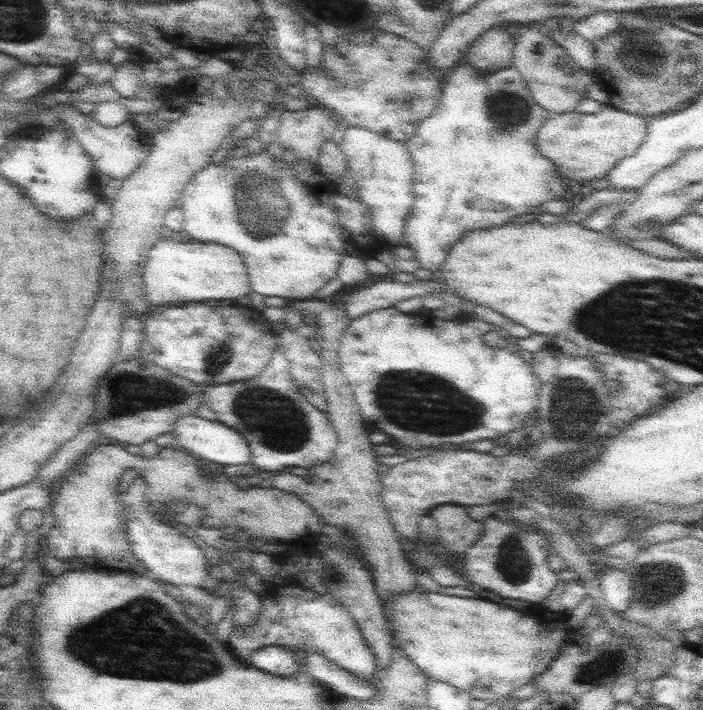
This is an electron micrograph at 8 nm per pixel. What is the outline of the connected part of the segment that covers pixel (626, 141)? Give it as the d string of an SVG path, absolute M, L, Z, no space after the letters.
M604 106L602 110L594 114L581 113L578 109L562 114L551 113L546 124L542 125L536 136L538 150L549 158L559 170L559 173L567 179L590 182L606 178L607 174L621 161L632 156L648 134L649 122L643 116L624 112L613 106Z

